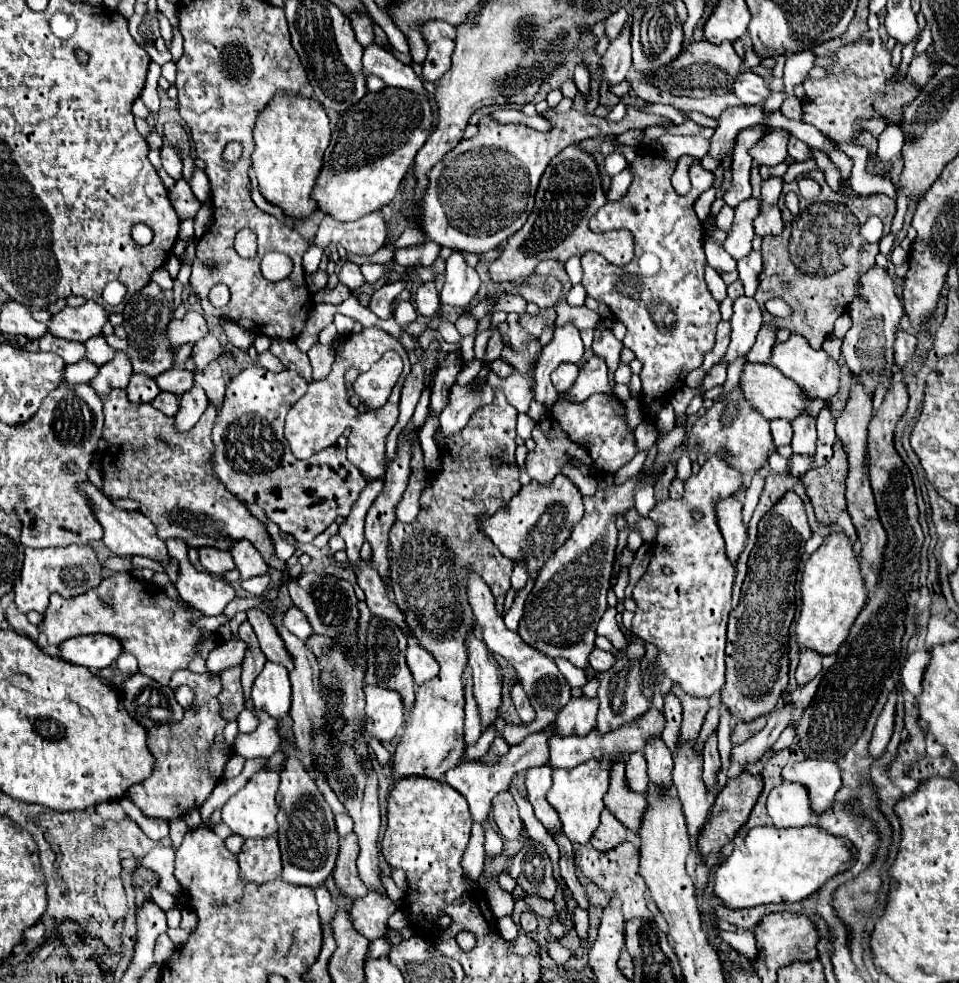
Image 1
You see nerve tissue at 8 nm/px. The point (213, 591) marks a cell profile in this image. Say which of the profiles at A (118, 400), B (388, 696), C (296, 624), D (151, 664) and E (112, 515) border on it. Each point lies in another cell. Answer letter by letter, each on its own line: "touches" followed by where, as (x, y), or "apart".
A: touches (177, 538)
B: apart
C: apart
D: touches (199, 610)
E: touches (166, 549)

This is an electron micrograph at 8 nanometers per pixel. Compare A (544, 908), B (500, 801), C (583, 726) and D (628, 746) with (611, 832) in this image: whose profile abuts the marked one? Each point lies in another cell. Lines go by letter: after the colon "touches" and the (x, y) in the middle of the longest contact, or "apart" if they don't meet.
A: apart
B: apart
C: apart
D: apart

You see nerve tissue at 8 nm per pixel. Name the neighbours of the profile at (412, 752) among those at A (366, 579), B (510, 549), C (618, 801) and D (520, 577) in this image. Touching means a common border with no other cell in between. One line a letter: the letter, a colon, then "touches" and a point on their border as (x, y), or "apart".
A: touches (400, 610)
B: touches (490, 537)
C: apart
D: touches (511, 576)

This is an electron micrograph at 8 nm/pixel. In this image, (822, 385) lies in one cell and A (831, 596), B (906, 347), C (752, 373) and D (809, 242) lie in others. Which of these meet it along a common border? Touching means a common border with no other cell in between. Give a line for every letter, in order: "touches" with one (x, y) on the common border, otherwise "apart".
A: apart
B: apart
C: touches (795, 383)
D: touches (806, 340)

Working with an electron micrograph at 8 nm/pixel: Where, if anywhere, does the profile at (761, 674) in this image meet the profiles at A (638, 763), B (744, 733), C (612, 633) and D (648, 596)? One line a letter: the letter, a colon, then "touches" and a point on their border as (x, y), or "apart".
A: apart
B: touches (752, 719)
C: apart
D: touches (725, 650)

